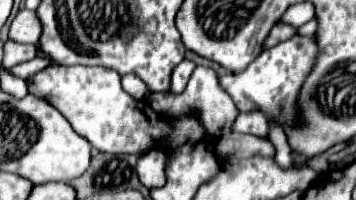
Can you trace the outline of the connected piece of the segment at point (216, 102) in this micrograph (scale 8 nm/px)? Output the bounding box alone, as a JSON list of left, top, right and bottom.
[148,66,238,134]

